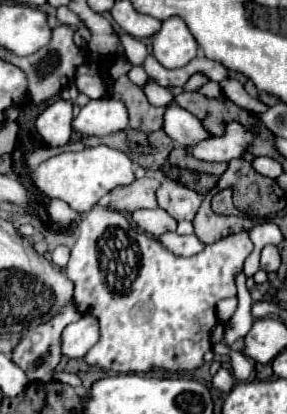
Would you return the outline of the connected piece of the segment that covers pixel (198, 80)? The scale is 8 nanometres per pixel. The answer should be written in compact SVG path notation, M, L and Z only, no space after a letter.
M196 72L196 74L192 74L190 78L188 78L188 82L184 84L184 90L186 92L196 92L196 90L200 90L204 84L208 84L210 80L206 80L206 76L202 76L202 72Z

